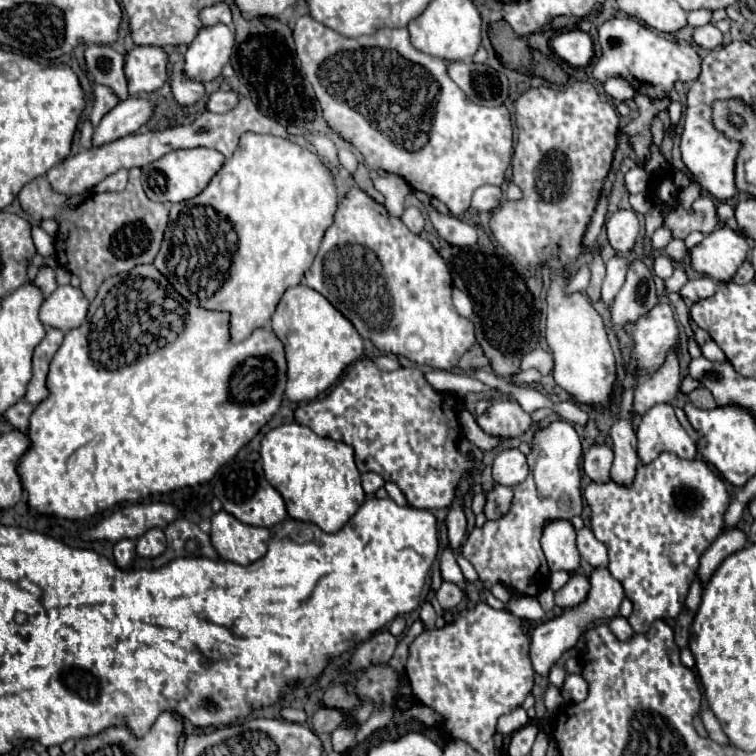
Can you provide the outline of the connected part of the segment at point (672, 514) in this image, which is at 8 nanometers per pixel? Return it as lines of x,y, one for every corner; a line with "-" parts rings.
661,453
653,463
649,465
639,465
637,467
637,477
633,481
631,487
619,487
617,483
609,481
609,483
589,483
585,489
585,499
591,507
591,529
595,533
595,537
609,549
609,571
611,575
623,585
625,589
625,597
633,603
633,613
629,617
631,627
635,629
635,633
647,633
647,629
651,627
651,623
655,619
675,619
683,605
685,605
685,597
689,593
689,585
693,583
695,575
697,575
697,567
699,567
699,557
703,555
703,551
723,533
725,529
725,511
729,507
729,493
725,483
713,475
713,471
707,467
705,461
687,461
687,459
679,459
673,453

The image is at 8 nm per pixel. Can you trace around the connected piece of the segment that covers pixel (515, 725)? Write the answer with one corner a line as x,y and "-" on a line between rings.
519,707
519,709
513,709
511,713
503,715
503,717
497,721
497,733
499,733
499,735
511,735
513,731
525,727
527,723
529,723
529,717
527,717
525,709

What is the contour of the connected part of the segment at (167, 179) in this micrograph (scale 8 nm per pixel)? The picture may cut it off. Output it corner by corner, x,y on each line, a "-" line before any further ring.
207,147
177,149
145,165
141,169
141,185
151,201
181,203
181,201
187,201
199,195
207,187
207,183
215,177
215,173
223,167
223,163
225,163
225,157
215,149
207,149

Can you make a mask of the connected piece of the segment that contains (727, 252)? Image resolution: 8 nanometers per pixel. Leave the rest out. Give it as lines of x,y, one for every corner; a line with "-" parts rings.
727,225
709,233
689,251
691,267
713,281
731,281
737,267
747,259
747,253
747,239

